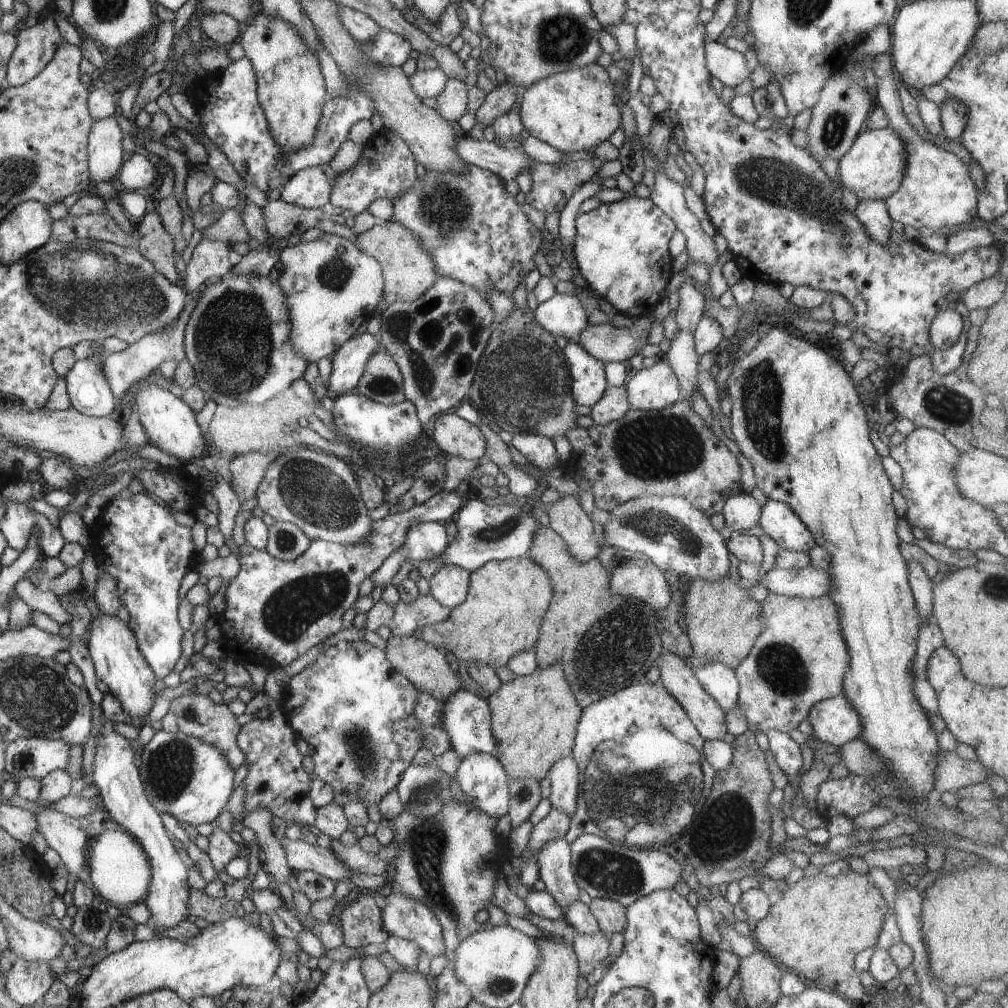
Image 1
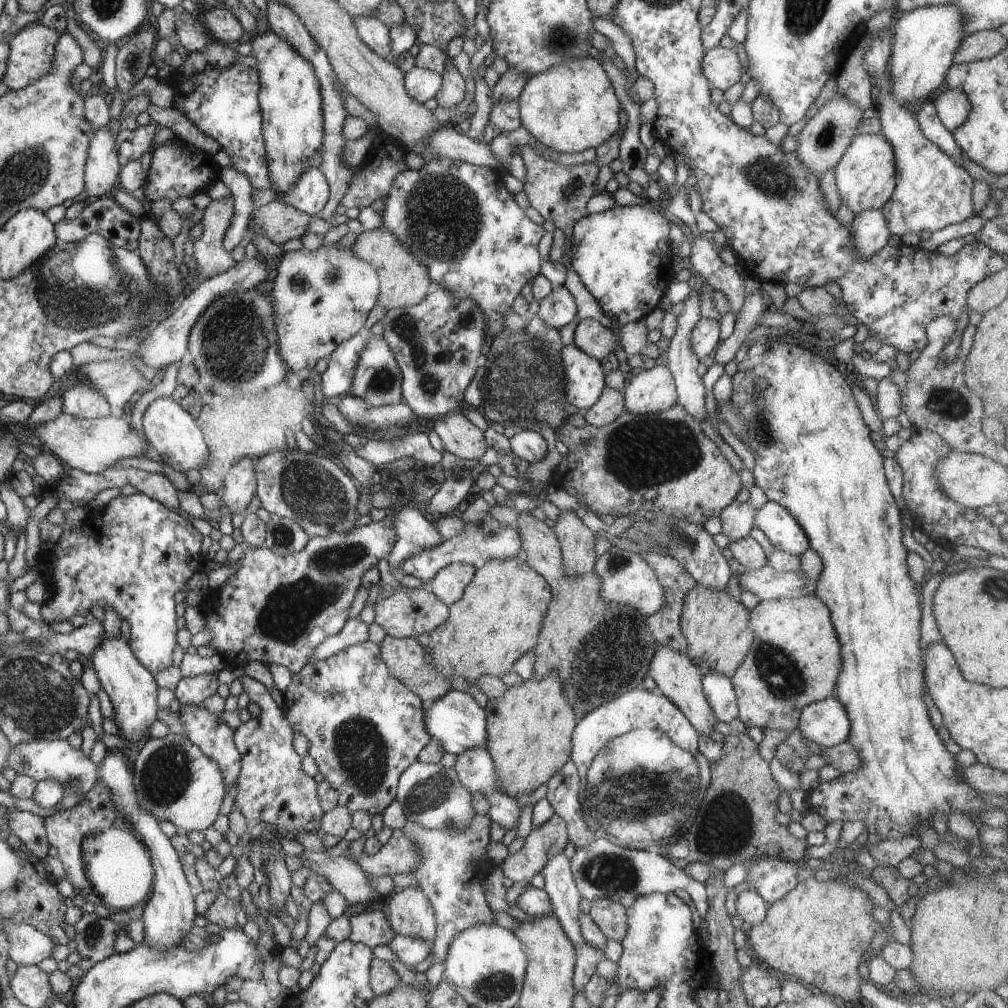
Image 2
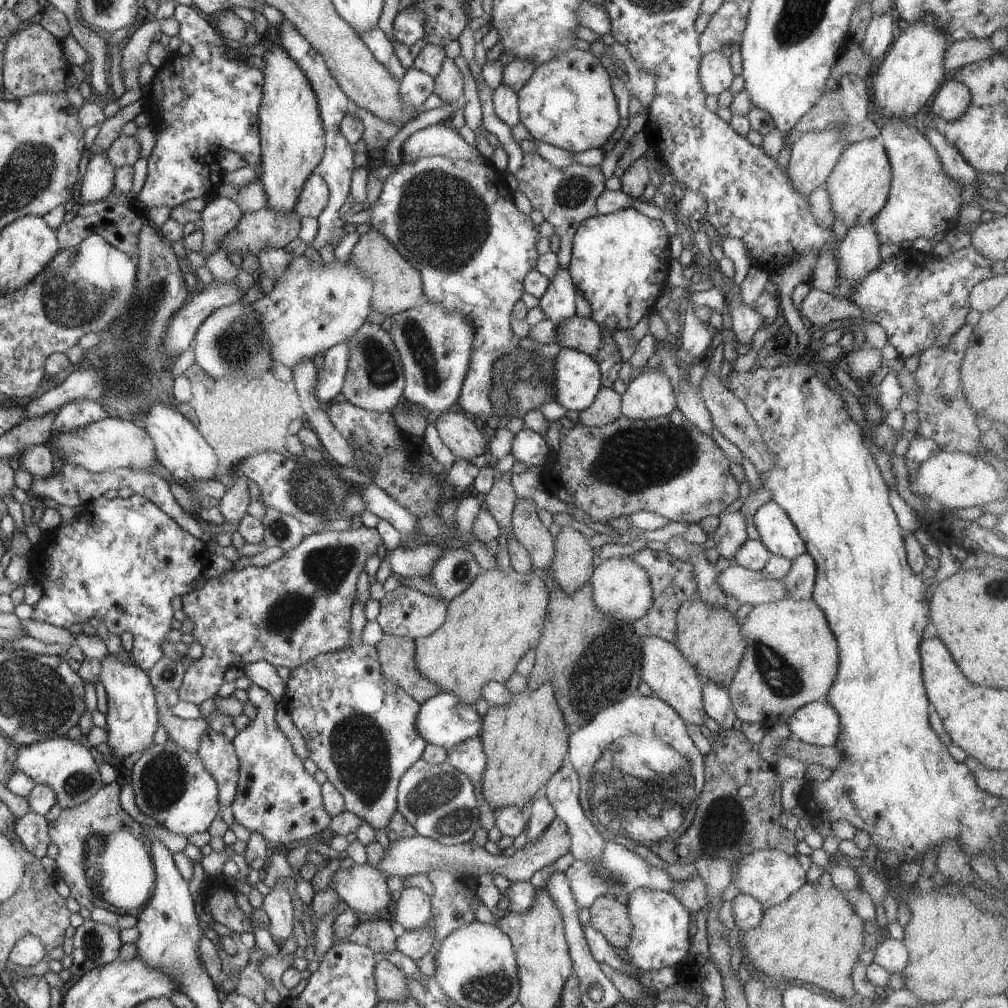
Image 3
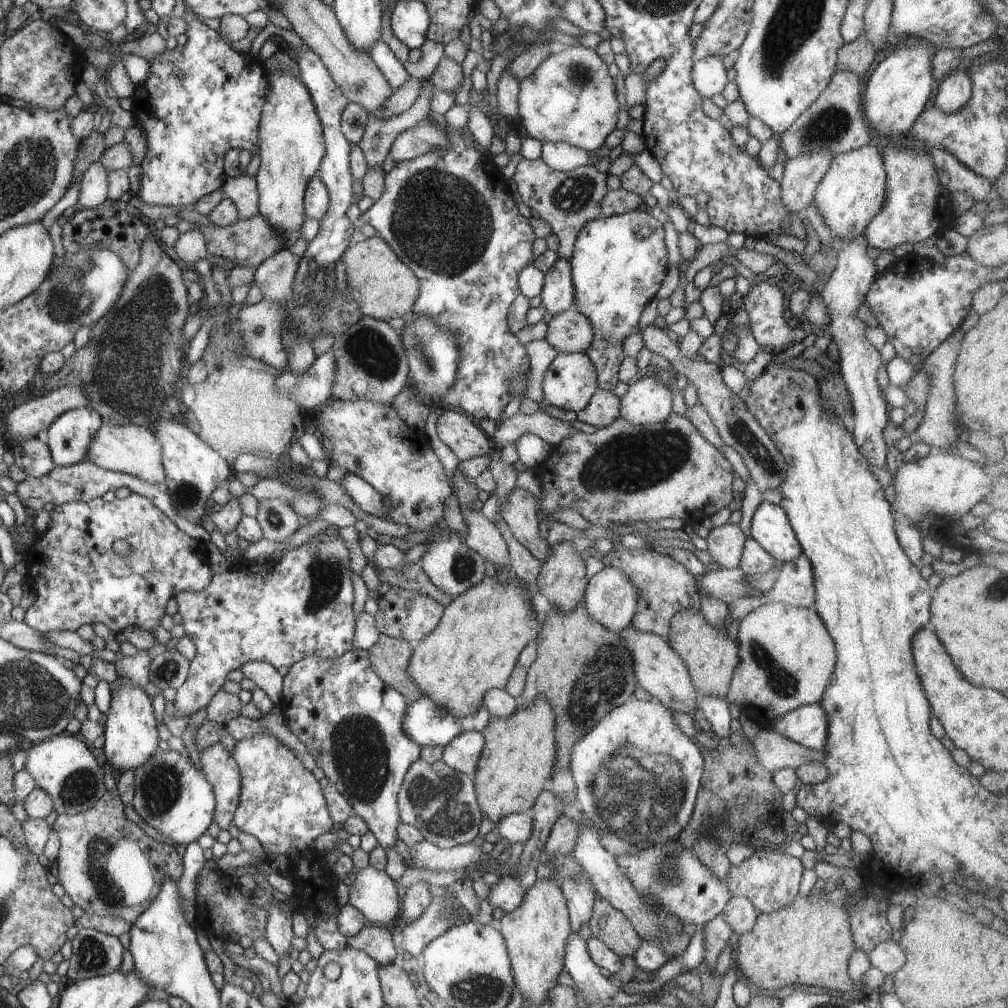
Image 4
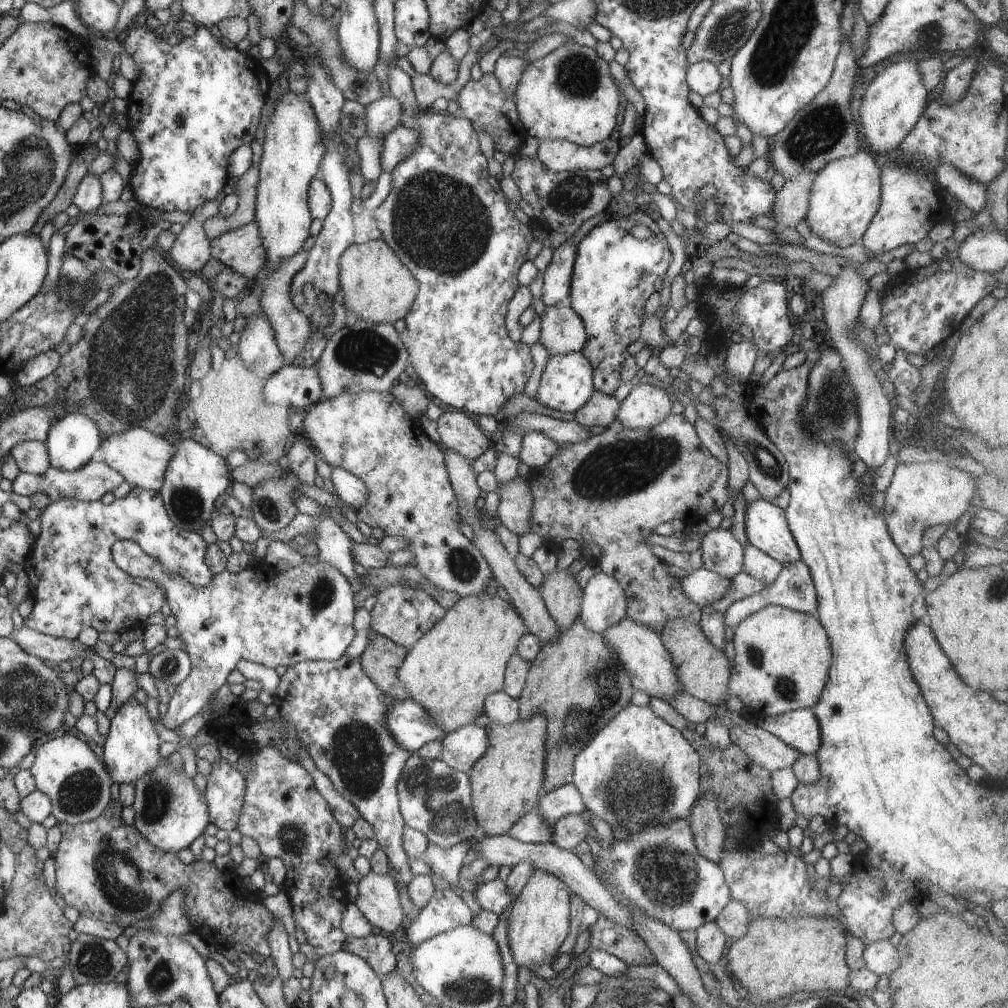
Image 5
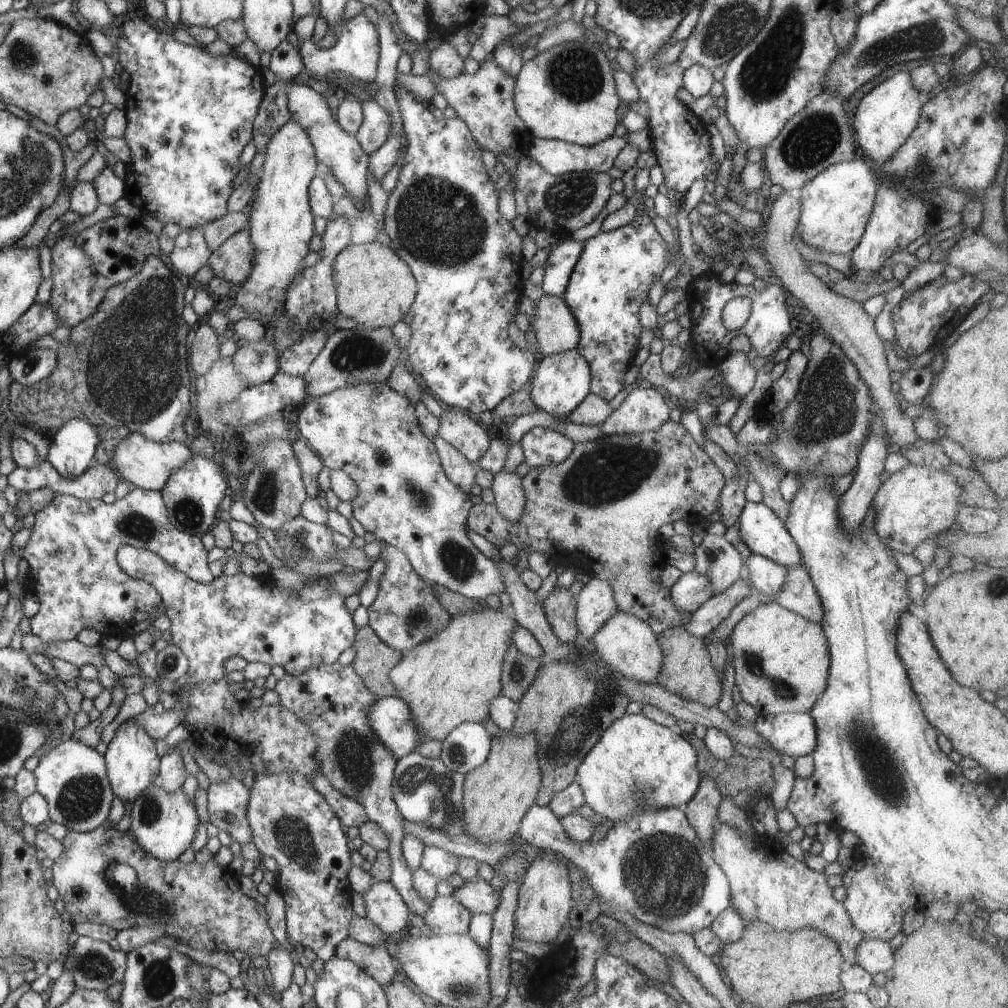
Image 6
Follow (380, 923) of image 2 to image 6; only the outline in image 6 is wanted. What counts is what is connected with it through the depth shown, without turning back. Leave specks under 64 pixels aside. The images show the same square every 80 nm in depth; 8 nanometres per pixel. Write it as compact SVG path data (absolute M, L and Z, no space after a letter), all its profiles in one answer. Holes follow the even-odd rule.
M346 938L336 948L335 956L354 962L384 988L396 978L397 962L385 947L367 946L355 939Z

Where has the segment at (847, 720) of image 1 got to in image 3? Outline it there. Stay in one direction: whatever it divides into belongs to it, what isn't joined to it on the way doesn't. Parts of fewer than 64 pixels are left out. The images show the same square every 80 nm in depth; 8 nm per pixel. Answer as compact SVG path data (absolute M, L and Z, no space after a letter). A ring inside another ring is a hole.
M815 701L796 710L792 718L788 720L787 726L792 730L793 740L800 740L815 746L830 747L835 746L836 738L840 734L840 716L827 701Z

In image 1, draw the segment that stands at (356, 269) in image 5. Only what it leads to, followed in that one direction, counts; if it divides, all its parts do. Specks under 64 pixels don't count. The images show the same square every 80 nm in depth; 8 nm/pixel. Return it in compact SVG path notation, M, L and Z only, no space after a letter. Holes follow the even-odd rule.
M378 221L372 230L358 235L354 242L360 252L378 260L384 278L383 300L388 306L394 302L414 302L440 278L428 250L424 250L420 240L398 222Z

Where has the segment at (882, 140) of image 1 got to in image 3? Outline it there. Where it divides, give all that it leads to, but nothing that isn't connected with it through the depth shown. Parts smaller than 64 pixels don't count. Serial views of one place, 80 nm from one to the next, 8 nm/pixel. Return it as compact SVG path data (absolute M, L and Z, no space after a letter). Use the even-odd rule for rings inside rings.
M877 139L862 140L847 145L838 164L834 166L829 180L826 180L832 212L840 222L846 223L848 229L874 220L886 205L891 186L892 168L888 154Z

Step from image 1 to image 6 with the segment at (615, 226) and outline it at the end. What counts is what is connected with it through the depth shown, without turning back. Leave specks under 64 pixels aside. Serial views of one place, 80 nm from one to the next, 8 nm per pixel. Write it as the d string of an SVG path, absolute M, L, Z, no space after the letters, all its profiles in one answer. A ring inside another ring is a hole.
M639 213L634 220L624 227L614 230L600 230L588 240L584 240L584 250L570 275L568 286L562 298L572 311L580 328L578 352L586 359L592 372L590 393L611 401L624 388L624 373L633 364L638 337L643 326L639 321L640 306L648 298L651 286L658 280L664 268L674 259L672 249L656 231L653 220L646 214Z

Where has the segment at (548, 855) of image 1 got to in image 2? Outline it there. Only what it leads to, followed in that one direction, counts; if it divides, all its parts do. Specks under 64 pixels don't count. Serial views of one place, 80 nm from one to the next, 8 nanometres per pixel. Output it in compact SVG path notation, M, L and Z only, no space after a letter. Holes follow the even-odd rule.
M562 850L546 862L546 867L539 874L544 877L544 891L550 896L556 920L572 945L578 946L583 940L578 922L582 894L574 883L570 861Z

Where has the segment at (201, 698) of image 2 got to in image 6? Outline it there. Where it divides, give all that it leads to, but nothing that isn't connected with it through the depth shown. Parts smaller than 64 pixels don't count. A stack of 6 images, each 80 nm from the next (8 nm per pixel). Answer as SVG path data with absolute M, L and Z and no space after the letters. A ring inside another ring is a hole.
M129 545L120 546L118 553L119 566L134 579L151 583L159 591L166 609L165 615L170 619L172 626L172 643L178 646L188 658L190 676L188 683L182 684L176 692L176 708L165 710L162 715L153 715L147 711L134 718L156 741L164 739L170 731L182 724L192 708L192 693L196 686L206 685L207 682L220 682L224 678L224 662L234 657L241 657L248 663L261 662L274 667L282 666L287 674L302 674L304 670L316 668L320 664L333 664L348 648L351 648L356 638L357 627L354 625L352 614L345 606L344 600L336 590L332 590L329 574L315 578L309 582L296 596L289 591L282 590L276 585L270 572L261 576L248 576L243 572L235 576L222 574L216 581L209 584L192 581L182 571L164 562L158 554L138 549Z

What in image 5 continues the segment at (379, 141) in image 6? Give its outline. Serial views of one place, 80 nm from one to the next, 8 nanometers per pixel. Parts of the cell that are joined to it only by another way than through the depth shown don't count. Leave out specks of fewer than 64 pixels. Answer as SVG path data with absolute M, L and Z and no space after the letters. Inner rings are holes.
M386 96L366 107L366 134L374 140L384 138L397 126L404 108L394 96Z

